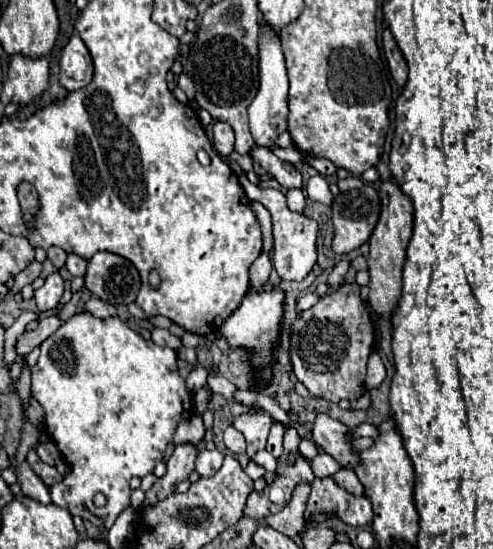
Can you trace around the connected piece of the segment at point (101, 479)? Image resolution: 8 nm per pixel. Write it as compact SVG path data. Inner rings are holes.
M88 311L84 313L76 313L74 317L70 317L52 337L48 337L42 345L40 345L40 357L38 357L38 363L32 367L32 397L42 405L44 409L44 431L50 435L50 439L56 443L56 447L60 449L60 453L64 455L66 463L70 465L70 475L66 479L62 479L58 485L52 485L50 487L50 495L52 495L52 501L58 505L58 507L64 507L68 509L72 515L78 515L82 519L88 519L96 525L96 521L100 523L100 527L104 529L110 529L112 523L116 521L116 517L120 515L120 511L124 507L130 505L130 479L132 477L144 477L148 473L154 471L156 463L164 459L164 451L166 451L166 445L172 441L174 437L174 431L178 427L178 423L182 419L188 419L194 414L194 407L192 403L192 395L188 393L186 385L184 385L184 379L178 375L176 371L176 351L170 349L170 347L160 347L156 345L154 341L146 341L142 339L136 331L132 331L126 323L122 323L118 317L108 317L108 319L98 319L94 315L90 315ZM96 493L104 493L106 495L106 505L104 507L96 507L94 505L94 495Z

